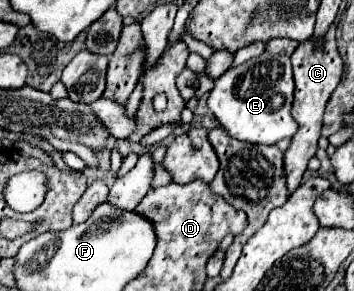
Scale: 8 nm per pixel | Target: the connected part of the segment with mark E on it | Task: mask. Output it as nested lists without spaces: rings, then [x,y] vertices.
[[[262,52],[214,80],[208,108],[230,138],[250,144],[276,144],[282,138],[292,138],[296,132],[296,122],[290,116],[292,98],[294,78],[290,56]]]

